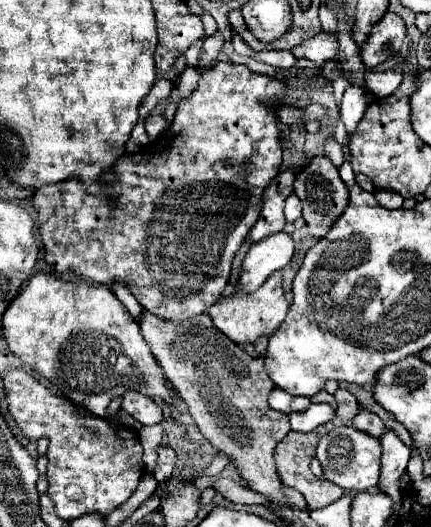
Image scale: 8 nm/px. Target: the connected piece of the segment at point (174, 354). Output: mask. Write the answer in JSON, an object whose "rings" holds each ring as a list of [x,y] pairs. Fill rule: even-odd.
{"rings":[[[143,310],[139,328],[155,358],[163,366],[169,382],[189,406],[201,434],[217,450],[235,460],[235,466],[247,480],[249,488],[265,494],[271,502],[307,508],[303,494],[285,486],[277,474],[273,452],[291,428],[289,416],[275,412],[267,404],[267,396],[275,384],[265,372],[263,358],[251,358],[245,354],[213,326],[207,314],[185,322],[169,322],[153,316],[149,310]]]}

